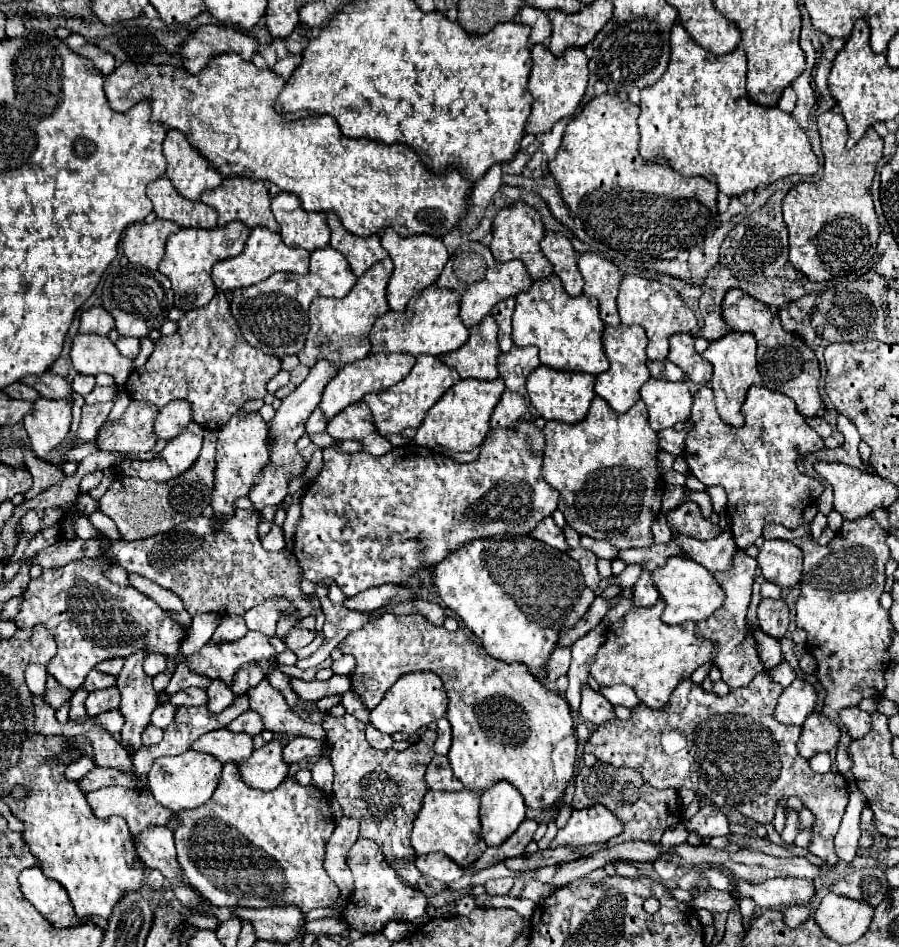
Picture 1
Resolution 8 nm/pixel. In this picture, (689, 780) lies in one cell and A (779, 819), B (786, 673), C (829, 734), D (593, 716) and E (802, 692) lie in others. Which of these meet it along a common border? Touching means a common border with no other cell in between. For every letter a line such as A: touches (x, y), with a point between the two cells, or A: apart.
A: touches (774, 807)
B: touches (776, 680)
C: touches (797, 747)
D: touches (606, 720)
E: touches (775, 715)

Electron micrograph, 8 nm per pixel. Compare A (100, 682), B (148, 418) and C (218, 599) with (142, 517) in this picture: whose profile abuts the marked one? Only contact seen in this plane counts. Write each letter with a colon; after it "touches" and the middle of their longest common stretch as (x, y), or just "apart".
A: apart
B: apart
C: touches (161, 532)

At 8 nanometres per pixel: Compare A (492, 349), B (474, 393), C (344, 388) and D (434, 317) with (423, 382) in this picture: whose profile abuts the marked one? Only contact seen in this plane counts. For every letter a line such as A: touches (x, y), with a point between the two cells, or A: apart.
A: touches (449, 366)
B: touches (435, 402)
C: touches (394, 384)
D: touches (427, 353)

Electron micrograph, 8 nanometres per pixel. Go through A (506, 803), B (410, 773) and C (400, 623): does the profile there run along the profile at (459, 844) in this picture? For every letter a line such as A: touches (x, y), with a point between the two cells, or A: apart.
A: touches (478, 822)
B: touches (413, 823)
C: touches (472, 790)

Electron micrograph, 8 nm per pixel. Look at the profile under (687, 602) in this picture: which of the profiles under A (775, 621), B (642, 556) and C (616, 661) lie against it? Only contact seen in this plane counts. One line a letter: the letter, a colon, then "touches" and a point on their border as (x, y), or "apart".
A: apart
B: touches (665, 562)
C: touches (667, 622)

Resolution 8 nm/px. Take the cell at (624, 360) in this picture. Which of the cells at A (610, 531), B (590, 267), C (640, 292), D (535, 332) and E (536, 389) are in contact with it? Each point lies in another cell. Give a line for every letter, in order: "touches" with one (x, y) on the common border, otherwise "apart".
A: touches (612, 408)
B: touches (612, 326)
C: touches (645, 334)
D: touches (604, 352)
E: touches (593, 386)

